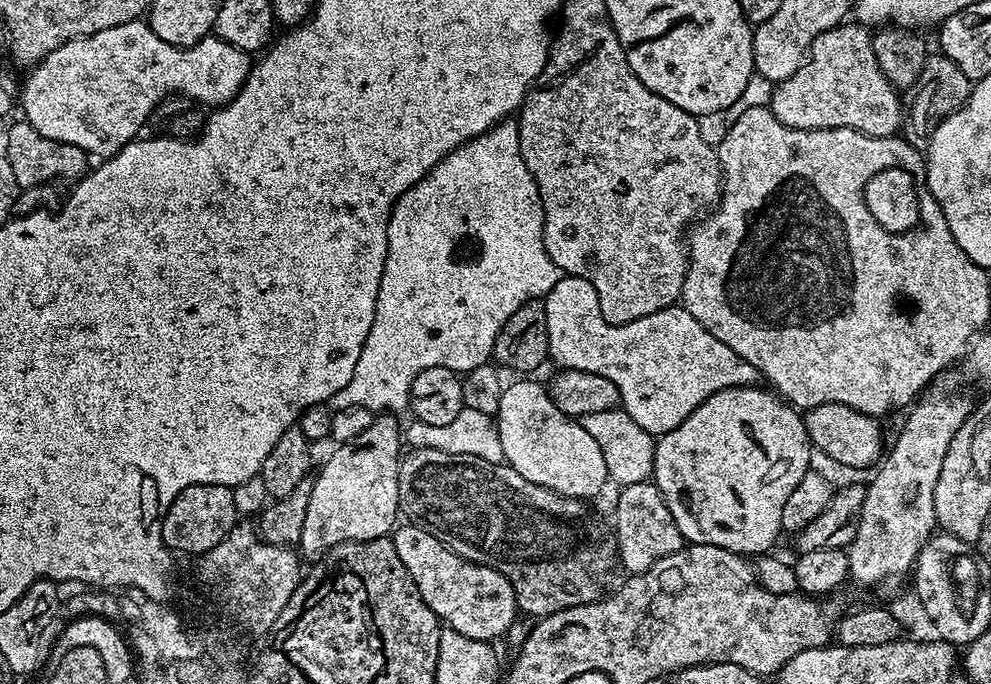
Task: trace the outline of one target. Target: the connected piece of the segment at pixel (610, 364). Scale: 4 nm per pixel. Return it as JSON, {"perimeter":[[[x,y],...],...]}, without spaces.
{"perimeter":[[[561,275],[560,281],[542,300],[546,310],[546,334],[548,335],[548,360],[556,363],[557,369],[589,371],[608,378],[618,388],[620,404],[623,412],[629,415],[653,438],[677,428],[685,418],[706,398],[710,398],[718,390],[727,388],[750,388],[761,379],[761,374],[746,358],[738,358],[726,342],[718,342],[694,314],[690,314],[683,306],[663,308],[646,318],[638,318],[625,324],[611,324],[602,318],[602,310],[598,306],[598,294],[590,281],[583,276]]]}

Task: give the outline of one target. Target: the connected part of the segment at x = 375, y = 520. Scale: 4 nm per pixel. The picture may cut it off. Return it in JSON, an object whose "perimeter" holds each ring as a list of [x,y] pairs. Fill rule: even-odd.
{"perimeter":[[[392,414],[377,415],[369,429],[358,434],[354,442],[346,442],[331,449],[333,452],[329,454],[328,461],[321,466],[320,473],[318,468],[312,480],[310,506],[306,506],[306,522],[302,526],[302,538],[298,545],[301,553],[304,551],[311,558],[316,558],[339,544],[351,540],[379,540],[393,531],[397,523],[396,516],[400,512],[398,470],[402,459],[400,424],[396,420],[397,417]]]}

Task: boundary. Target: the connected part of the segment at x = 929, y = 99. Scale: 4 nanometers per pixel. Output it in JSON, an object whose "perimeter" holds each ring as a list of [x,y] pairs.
{"perimeter":[[[929,54],[926,66],[922,66],[922,74],[918,74],[918,82],[914,86],[903,89],[900,101],[900,126],[902,139],[910,147],[921,150],[927,149],[934,130],[950,114],[954,114],[968,100],[972,92],[973,81],[969,80],[962,70],[950,58],[943,54]]]}

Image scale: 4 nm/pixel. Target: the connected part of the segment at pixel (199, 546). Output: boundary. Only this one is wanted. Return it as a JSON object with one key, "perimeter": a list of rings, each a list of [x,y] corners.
{"perimeter":[[[217,484],[186,486],[186,490],[182,490],[182,494],[178,494],[178,498],[174,498],[170,510],[166,510],[162,522],[162,542],[168,547],[169,552],[173,554],[185,552],[186,555],[192,556],[191,558],[199,558],[203,552],[214,550],[214,546],[218,546],[218,542],[222,542],[222,538],[226,538],[226,534],[230,534],[230,530],[238,523],[232,491],[233,489]]]}

